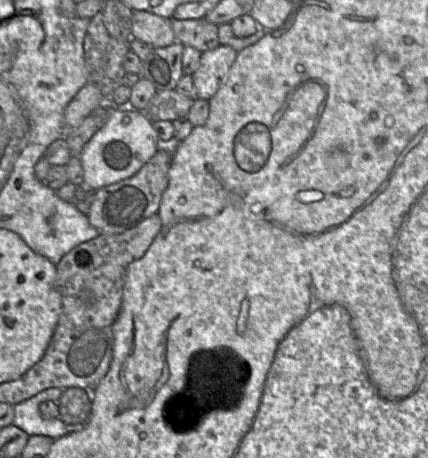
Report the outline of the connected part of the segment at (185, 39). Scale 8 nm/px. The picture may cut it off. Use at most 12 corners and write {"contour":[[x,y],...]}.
{"contour":[[170,18],[176,41],[201,52],[220,44],[218,25]]}

